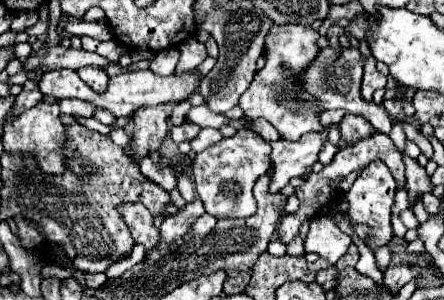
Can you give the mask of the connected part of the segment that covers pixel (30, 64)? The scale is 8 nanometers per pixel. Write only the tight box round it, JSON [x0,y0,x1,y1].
[25,46,113,72]

